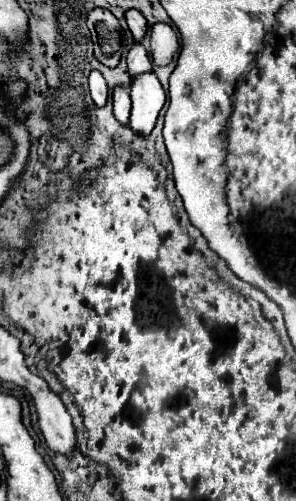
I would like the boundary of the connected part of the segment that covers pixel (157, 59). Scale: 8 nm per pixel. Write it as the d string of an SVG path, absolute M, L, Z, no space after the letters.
M155 24L151 28L151 56L155 66L167 66L179 50L177 34L169 24Z

